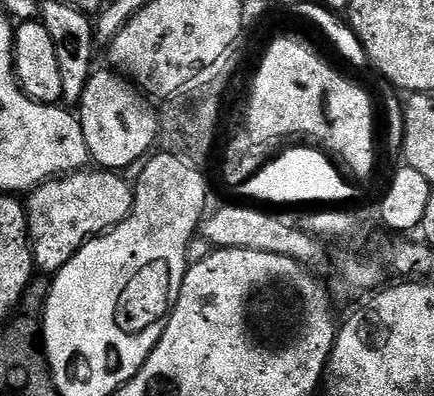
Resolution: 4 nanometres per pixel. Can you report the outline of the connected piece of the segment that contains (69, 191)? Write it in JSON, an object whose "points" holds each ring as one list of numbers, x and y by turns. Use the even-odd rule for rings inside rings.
{"points":[[104,168,74,172,38,186,25,202,36,269,49,276,56,275,90,238,113,229,129,215,133,192,134,187,120,173]]}

